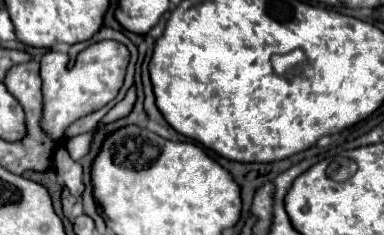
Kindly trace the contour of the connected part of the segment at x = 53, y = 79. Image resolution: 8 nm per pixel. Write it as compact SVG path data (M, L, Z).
M102 40L92 44L90 48L82 50L76 58L76 64L68 68L68 54L50 50L40 60L40 76L42 76L43 111L41 118L42 128L54 140L62 142L62 132L78 118L106 106L110 100L116 98L124 76L126 66L130 60L130 52L124 44L114 40Z

